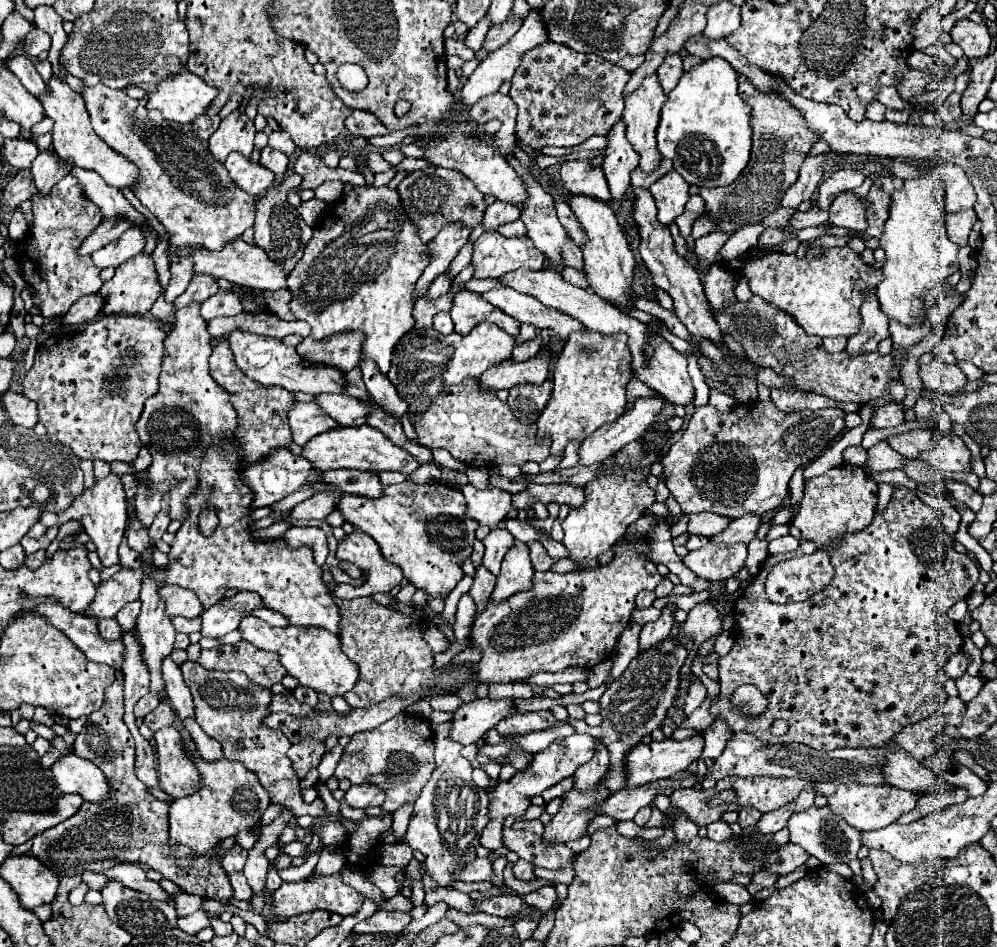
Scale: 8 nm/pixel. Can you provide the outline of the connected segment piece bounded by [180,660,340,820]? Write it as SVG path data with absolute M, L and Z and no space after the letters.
M184 662L182 666L184 680L194 696L196 708L196 722L198 726L214 740L222 744L224 758L240 760L248 770L252 770L262 786L268 790L270 804L286 806L294 812L294 816L312 816L312 818L326 818L326 820L340 820L338 814L326 812L324 802L318 798L307 804L300 796L300 778L292 768L292 760L288 758L290 740L274 728L264 724L264 718L270 714L268 706L272 700L272 692L258 684L252 684L246 674L242 672L210 672L202 668L198 662Z

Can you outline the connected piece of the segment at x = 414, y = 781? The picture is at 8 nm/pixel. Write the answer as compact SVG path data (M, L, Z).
M398 714L380 728L370 732L358 732L352 736L350 744L336 766L336 778L348 778L352 784L376 784L384 788L386 802L382 808L394 812L406 802L414 802L420 788L428 782L434 764L434 740L428 736L428 722L414 720L410 714Z

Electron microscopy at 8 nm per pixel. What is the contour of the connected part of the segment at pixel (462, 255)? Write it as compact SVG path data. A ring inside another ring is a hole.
M464 244L464 248L458 252L458 256L452 260L452 264L450 264L450 274L452 276L456 276L462 268L466 268L468 264L470 264L470 260L472 260L472 250L474 250L474 246L472 244Z

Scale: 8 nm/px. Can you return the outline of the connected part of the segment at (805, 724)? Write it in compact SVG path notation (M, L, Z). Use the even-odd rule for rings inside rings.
M896 488L892 494L892 500L886 504L886 508L882 512L874 514L872 524L856 534L848 534L844 536L840 542L830 546L830 564L834 566L834 580L824 588L824 592L818 592L816 596L810 596L810 600L798 602L798 604L774 604L766 598L764 592L764 582L768 576L768 568L772 568L774 564L786 560L788 554L774 554L768 556L762 570L756 574L756 578L752 580L752 584L744 590L742 596L736 598L734 602L734 646L732 650L720 658L720 700L710 708L710 714L716 716L722 714L726 724L734 730L734 732L756 732L756 736L760 736L760 740L764 742L778 742L778 744L790 744L790 742L798 742L798 744L806 744L814 750L836 750L836 748L882 748L894 734L898 734L904 726L908 724L916 724L922 718L928 718L932 714L936 714L940 710L940 706L944 704L944 700L948 698L946 690L944 690L944 682L950 678L946 674L946 662L950 660L950 656L954 656L956 650L962 648L962 634L958 630L958 624L954 620L948 618L948 608L952 604L956 604L958 600L964 600L970 592L972 586L978 582L978 568L974 564L974 560L970 560L964 554L958 554L954 550L952 538L946 534L944 524L942 524L942 514L938 510L934 510L932 506L924 504L918 494L906 490L906 488ZM742 684L756 684L760 688L760 692L766 696L768 700L768 708L766 712L762 712L760 716L752 716L746 718L742 716L738 710L734 710L732 706L732 694L738 686ZM776 720L786 720L788 722L788 732L784 736L774 736L770 732L772 724Z

